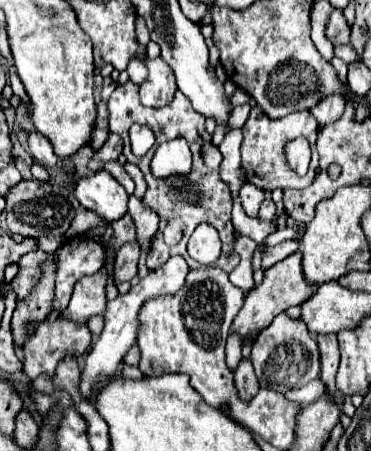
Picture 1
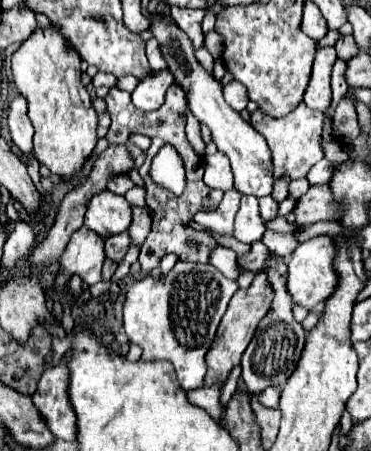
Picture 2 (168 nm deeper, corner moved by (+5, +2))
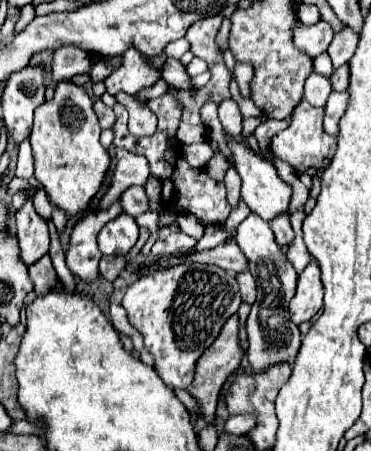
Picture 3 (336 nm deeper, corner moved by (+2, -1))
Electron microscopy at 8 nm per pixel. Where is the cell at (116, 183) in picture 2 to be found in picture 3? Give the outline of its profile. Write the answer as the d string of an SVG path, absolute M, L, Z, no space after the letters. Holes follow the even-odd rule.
M131 186L131 188L125 190L125 194L121 196L121 206L123 206L123 210L125 210L129 216L133 216L133 218L137 218L139 214L147 212L147 210L149 210L149 204L147 204L147 194L145 194L145 190L143 190L141 186Z

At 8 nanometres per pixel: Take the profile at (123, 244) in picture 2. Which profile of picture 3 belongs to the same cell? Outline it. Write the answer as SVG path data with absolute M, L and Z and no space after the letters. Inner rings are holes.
M103 256L101 264L99 264L101 276L111 282L121 274L123 268L125 268L125 258L117 258L117 256Z

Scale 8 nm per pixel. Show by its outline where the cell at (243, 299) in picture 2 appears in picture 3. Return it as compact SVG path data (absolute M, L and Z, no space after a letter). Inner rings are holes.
M233 314L233 316L225 322L225 326L223 326L221 334L217 336L217 340L215 340L215 342L203 352L203 356L197 360L195 380L193 380L193 384L189 386L189 394L201 402L201 412L203 412L203 416L205 416L205 422L211 422L211 420L215 418L215 408L217 408L217 398L219 398L219 394L221 394L221 388L223 388L223 384L227 382L227 378L239 368L243 356L245 356L245 352L243 352L243 348L241 348L241 340L239 340L239 316Z

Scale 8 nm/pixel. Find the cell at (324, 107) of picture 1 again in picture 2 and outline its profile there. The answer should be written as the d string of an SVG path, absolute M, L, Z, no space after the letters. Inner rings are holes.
M334 47L318 49L316 59L314 59L314 67L312 67L312 75L310 75L310 83L308 83L306 93L304 93L304 103L310 109L326 111L326 107L328 107L328 103L332 99L330 71L332 71L334 61L336 61Z

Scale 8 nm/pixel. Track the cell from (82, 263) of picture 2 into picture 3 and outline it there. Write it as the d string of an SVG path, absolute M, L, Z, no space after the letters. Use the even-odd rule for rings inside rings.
M115 202L115 206L109 206L109 210L85 216L77 222L65 250L67 268L73 272L73 276L79 276L83 282L93 282L99 278L99 260L103 254L97 246L97 234L101 226L113 220L119 212L123 212L121 204Z

